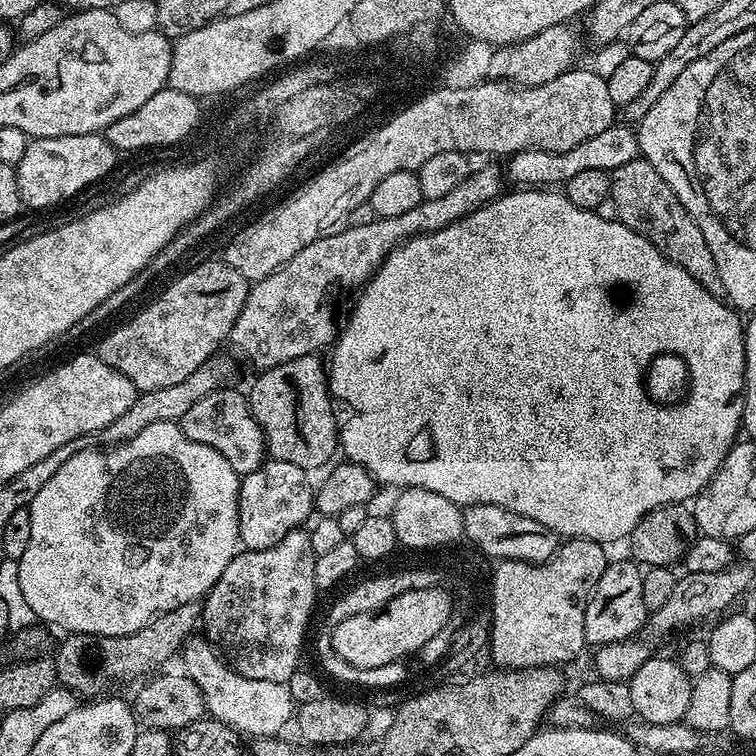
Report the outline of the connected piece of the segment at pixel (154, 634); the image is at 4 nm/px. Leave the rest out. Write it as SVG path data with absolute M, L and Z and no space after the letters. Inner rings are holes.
M195 600L163 612L161 616L155 616L145 628L134 634L103 636L77 632L65 635L64 645L54 653L57 681L80 698L100 698L111 693L108 691L115 684L128 684L136 679L139 681L155 673L159 664L166 663L175 652L177 655L183 649L184 643L193 639L195 632L192 631L201 627L203 615L203 603Z

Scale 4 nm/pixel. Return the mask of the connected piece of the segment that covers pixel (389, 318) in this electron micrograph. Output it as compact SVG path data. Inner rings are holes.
M512 190L482 205L468 216L462 217L458 222L446 226L437 232L429 232L413 236L412 239L399 244L390 255L380 263L380 268L371 276L367 284L359 289L360 297L352 308L352 317L343 321L338 335L331 345L332 361L326 364L328 374L328 391L332 393L334 411L338 421L338 444L345 452L347 459L353 464L362 466L372 476L373 481L384 484L393 484L396 490L406 488L425 488L434 490L434 494L442 494L442 498L450 498L450 502L461 506L470 504L493 504L502 506L506 510L514 510L514 514L522 514L526 518L534 518L542 526L556 533L560 538L575 538L577 540L593 540L599 544L611 545L611 540L620 540L631 537L634 526L647 512L654 510L663 504L679 504L691 501L712 480L712 476L722 466L726 454L733 444L737 443L742 432L744 418L744 324L742 316L731 304L721 297L710 294L697 280L690 278L682 266L670 262L657 250L642 234L634 234L625 224L619 220L606 221L590 209L579 209L570 202L563 191L560 190ZM664 353L678 355L685 360L688 367L688 385L686 395L677 403L669 405L656 403L652 400L645 388L645 372L651 366L656 356Z

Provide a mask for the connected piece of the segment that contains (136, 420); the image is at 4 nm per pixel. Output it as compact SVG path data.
M224 354L211 356L206 362L202 362L202 366L198 366L198 370L194 370L194 374L188 375L182 382L178 382L174 386L161 386L159 390L139 393L136 401L130 406L130 410L126 410L126 414L122 414L122 418L110 422L110 426L104 428L103 435L108 436L109 445L115 446L125 444L130 438L142 434L142 430L154 422L179 422L194 402L201 401L212 391L224 388L229 383L228 379L231 376L232 364L224 357Z

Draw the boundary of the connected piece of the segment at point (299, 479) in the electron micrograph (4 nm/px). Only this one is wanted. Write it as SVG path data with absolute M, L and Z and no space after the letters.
M271 458L265 459L252 473L242 476L238 522L240 543L247 551L261 552L270 546L278 546L286 534L303 529L309 523L308 515L314 512L314 484L308 481L308 476L309 473L294 466L294 462Z

